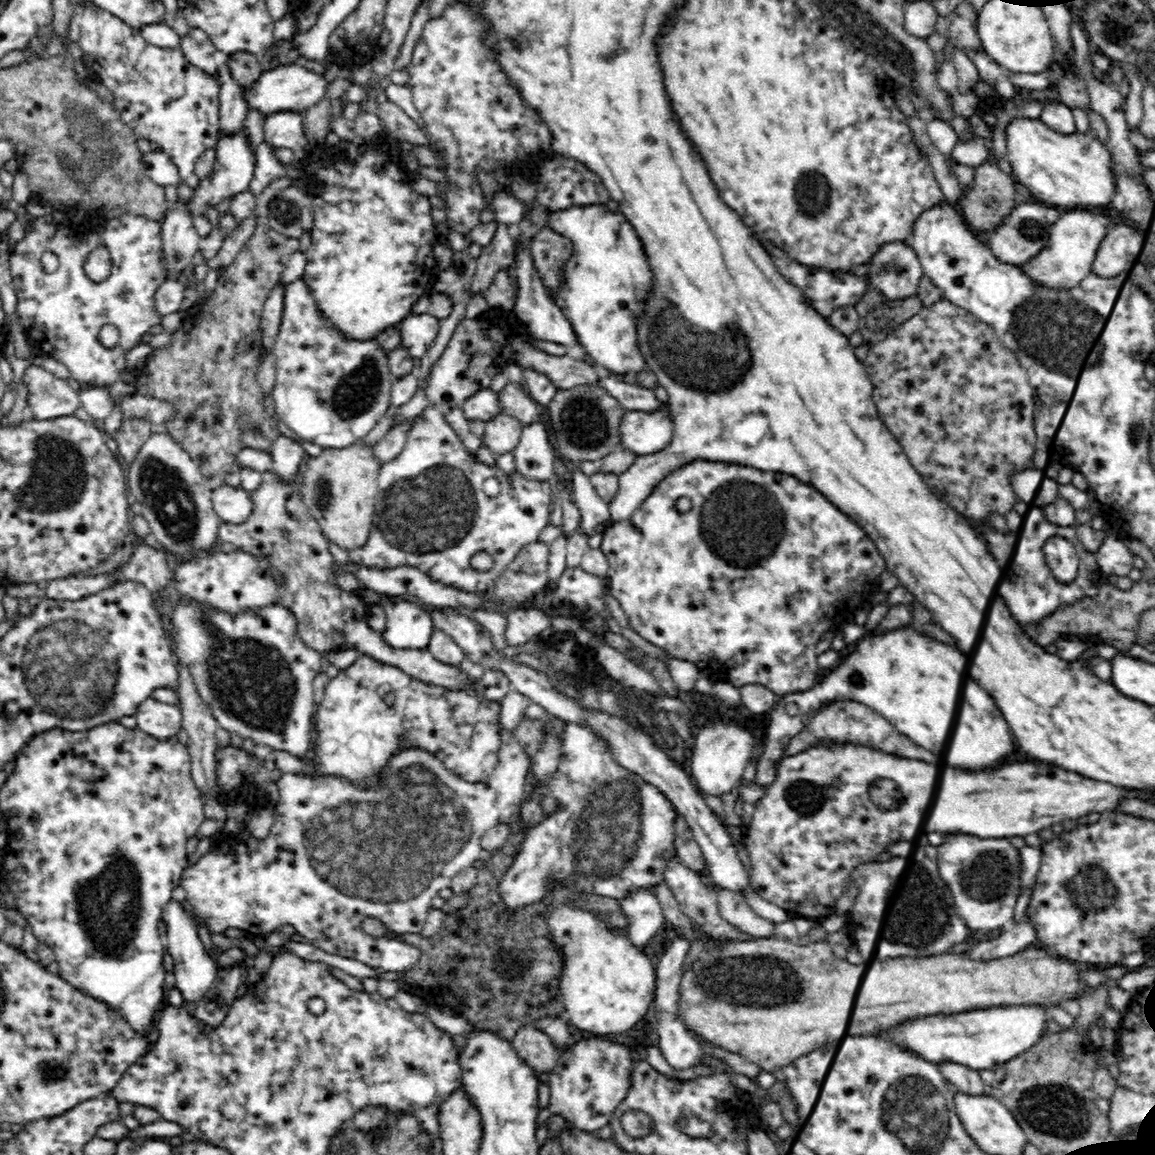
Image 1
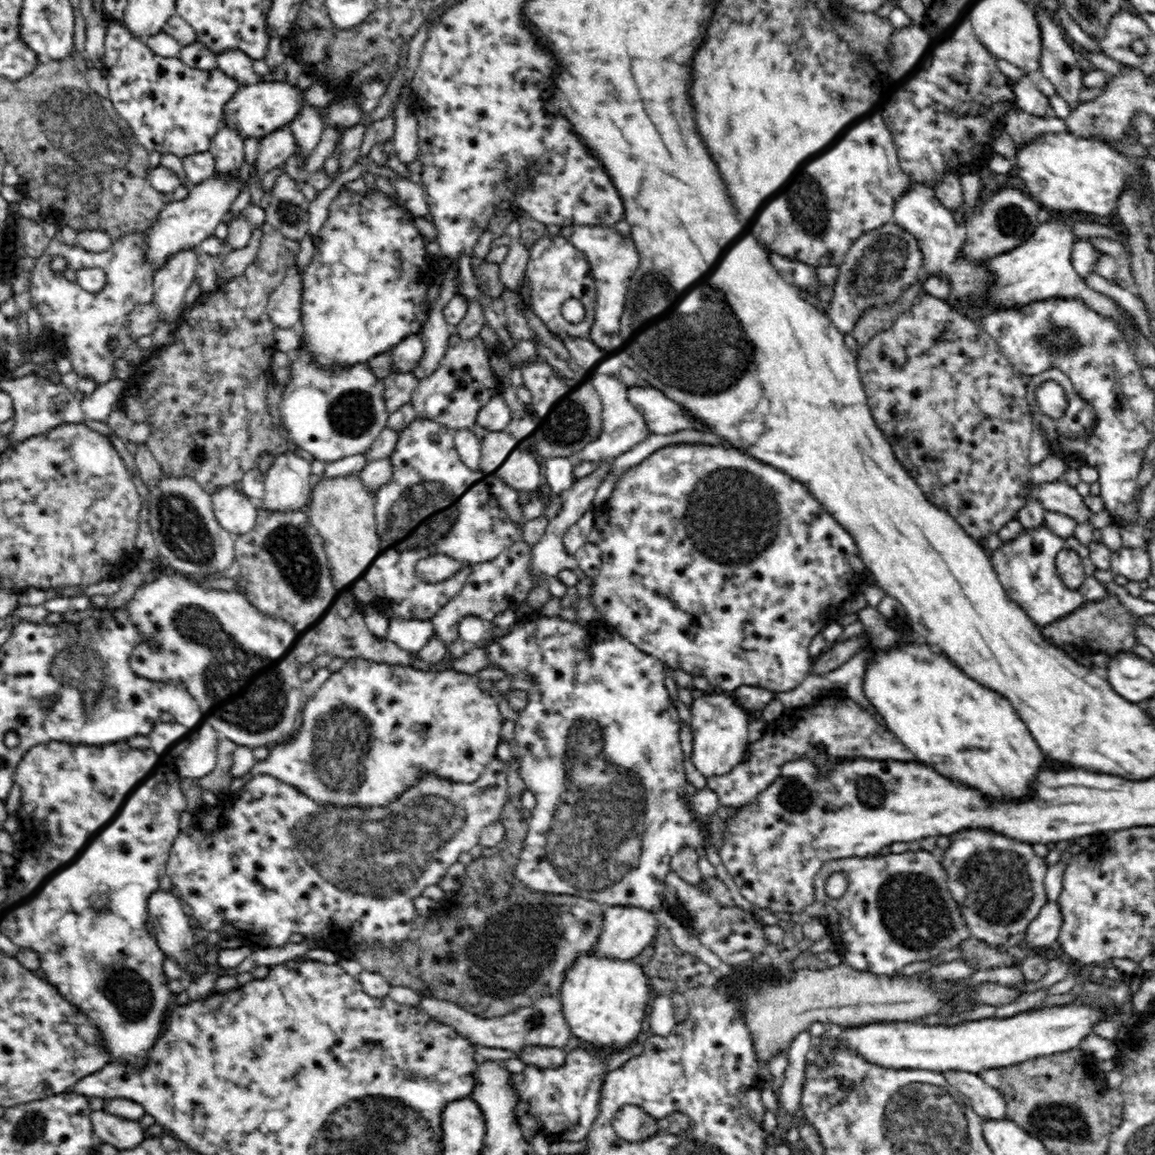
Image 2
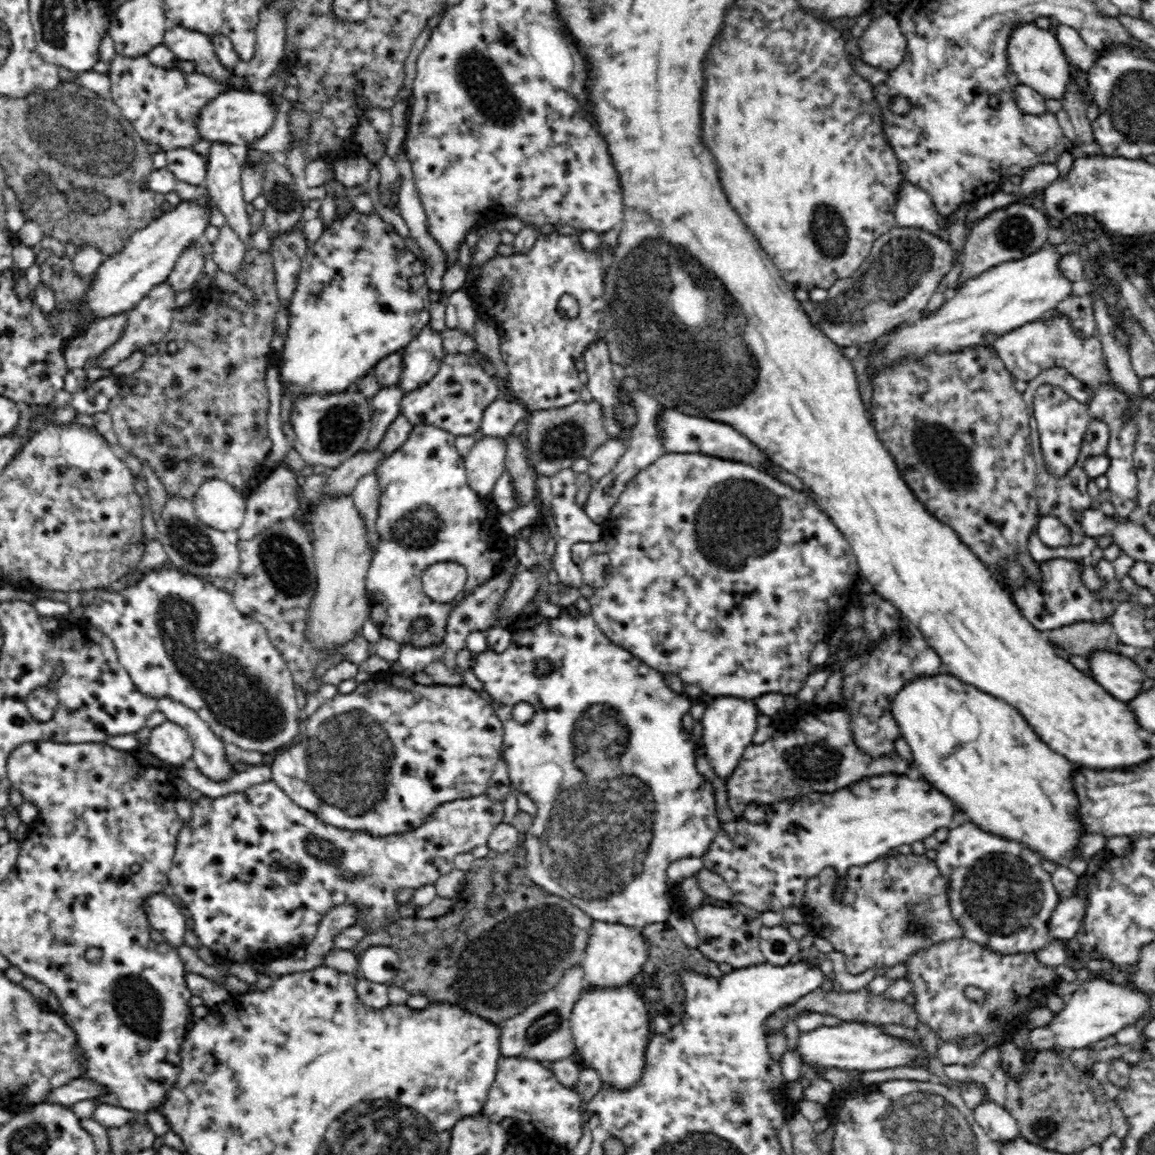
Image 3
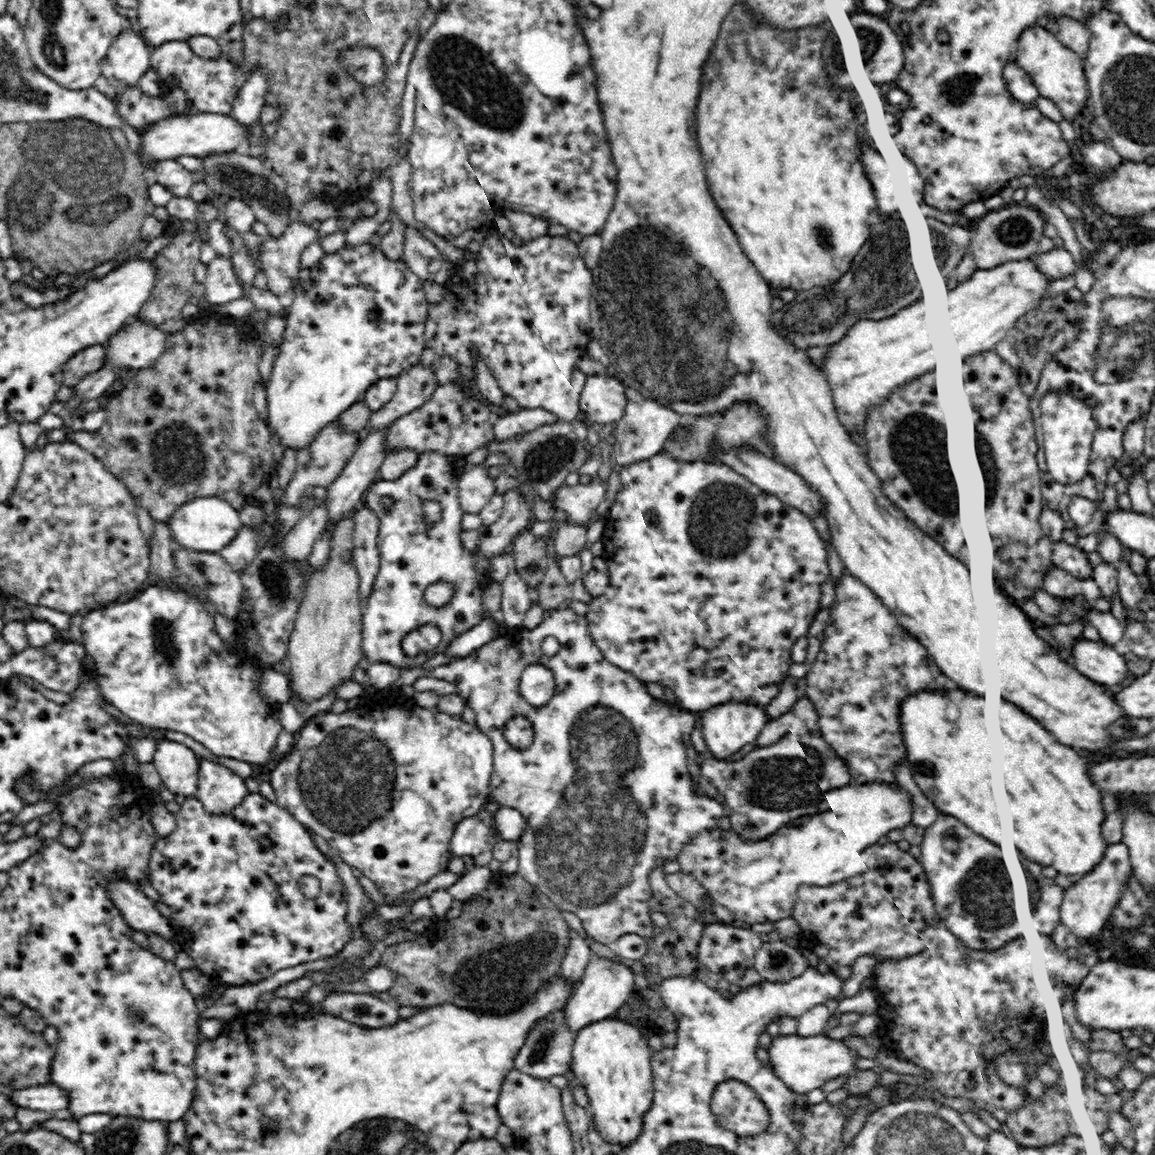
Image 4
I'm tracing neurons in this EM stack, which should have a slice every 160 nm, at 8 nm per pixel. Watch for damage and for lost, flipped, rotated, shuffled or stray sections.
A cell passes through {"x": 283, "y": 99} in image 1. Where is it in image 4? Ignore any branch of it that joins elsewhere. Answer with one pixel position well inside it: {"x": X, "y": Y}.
{"x": 198, "y": 134}

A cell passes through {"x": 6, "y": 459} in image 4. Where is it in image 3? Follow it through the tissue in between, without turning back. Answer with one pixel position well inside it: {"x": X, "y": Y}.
{"x": 4, "y": 414}

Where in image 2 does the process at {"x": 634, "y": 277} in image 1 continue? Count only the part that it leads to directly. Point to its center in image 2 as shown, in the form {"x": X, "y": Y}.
{"x": 612, "y": 258}

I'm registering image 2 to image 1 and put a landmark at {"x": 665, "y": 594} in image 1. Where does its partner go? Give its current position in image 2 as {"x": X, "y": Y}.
{"x": 655, "y": 586}

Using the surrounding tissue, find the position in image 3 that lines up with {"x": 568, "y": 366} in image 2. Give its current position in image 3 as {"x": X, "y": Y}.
{"x": 560, "y": 358}

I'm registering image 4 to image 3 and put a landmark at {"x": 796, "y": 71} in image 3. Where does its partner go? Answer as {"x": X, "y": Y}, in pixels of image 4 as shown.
{"x": 784, "y": 65}

